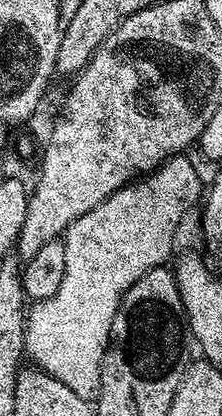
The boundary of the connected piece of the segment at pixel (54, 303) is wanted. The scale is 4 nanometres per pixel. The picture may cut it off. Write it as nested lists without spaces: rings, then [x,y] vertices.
[[[183,153],[172,155],[146,177],[113,192],[108,199],[101,201],[101,205],[89,209],[89,213],[77,217],[77,221],[68,225],[61,239],[65,249],[65,273],[60,288],[53,297],[36,302],[32,311],[30,308],[26,312],[23,342],[26,358],[45,373],[57,377],[57,381],[69,385],[77,397],[90,400],[98,392],[101,361],[107,351],[107,342],[111,340],[113,317],[123,294],[142,275],[149,273],[149,269],[162,267],[172,258],[175,234],[187,211],[187,203],[198,204],[204,198],[205,179],[203,183],[194,161],[187,157]]]

